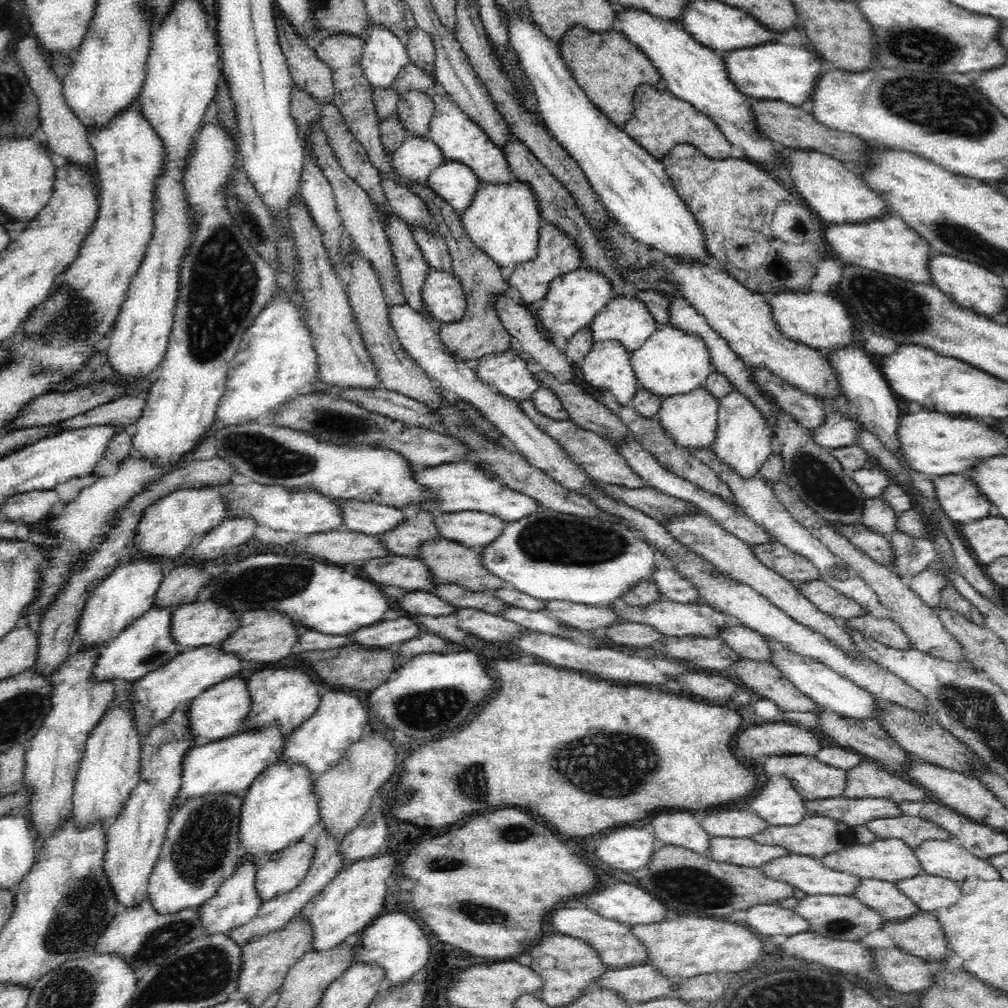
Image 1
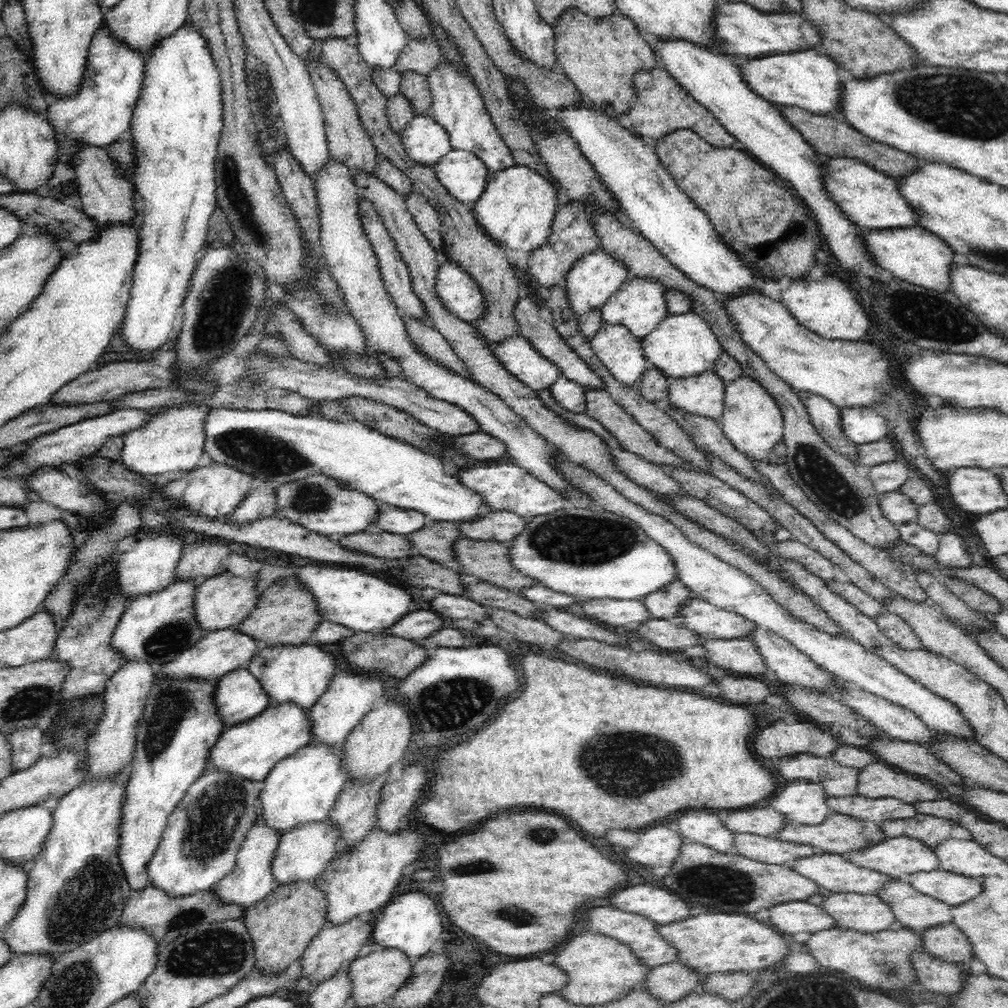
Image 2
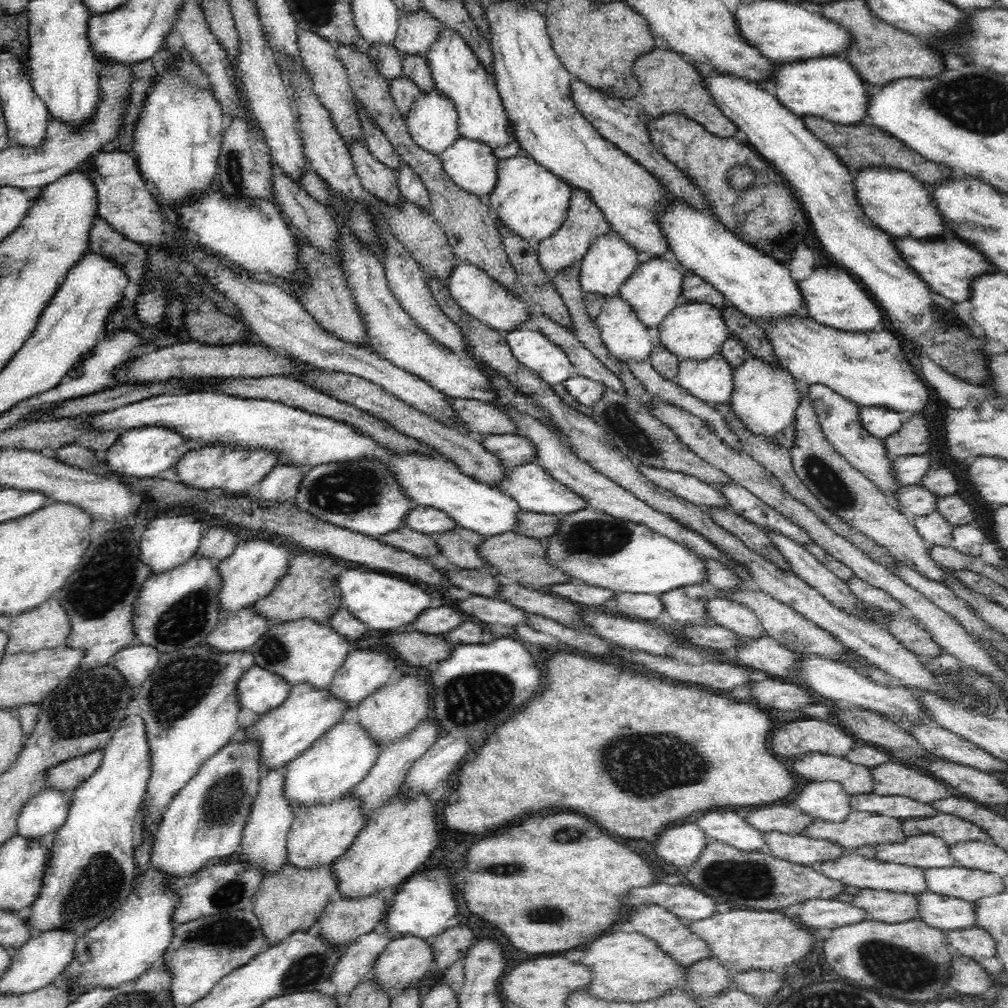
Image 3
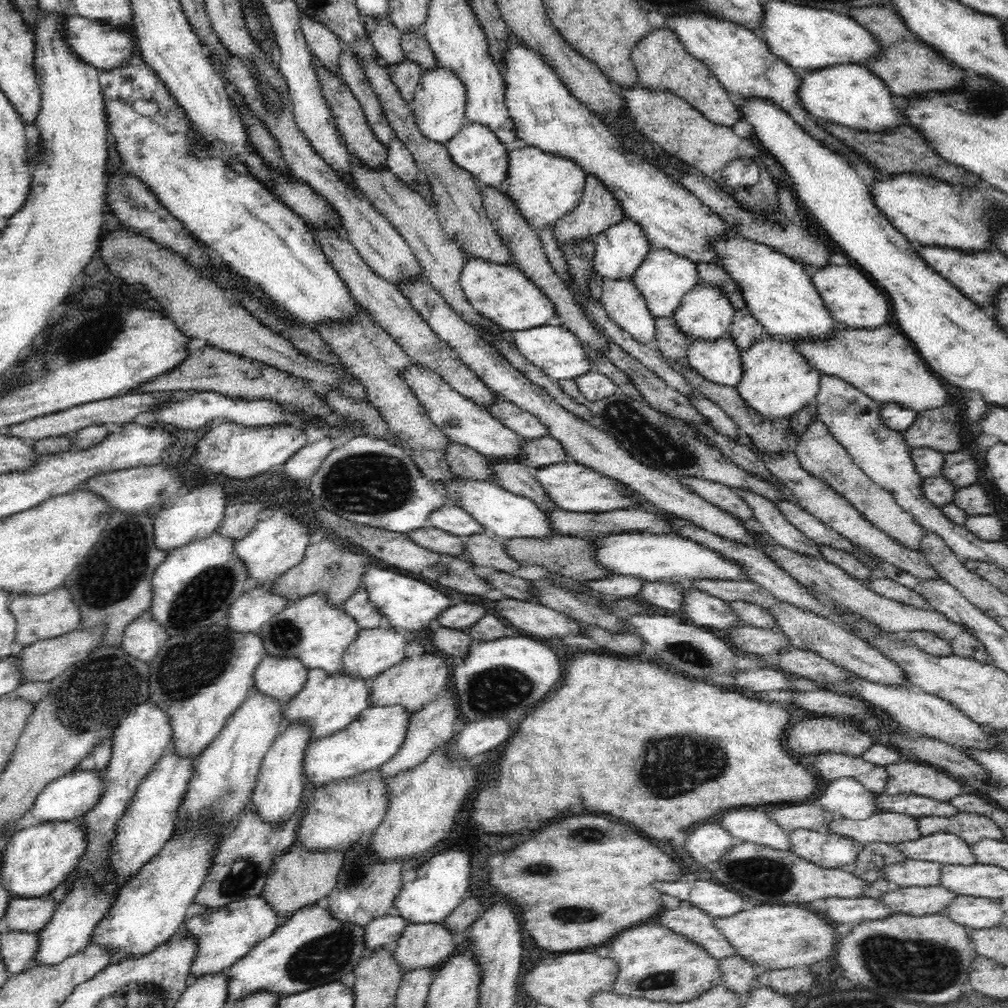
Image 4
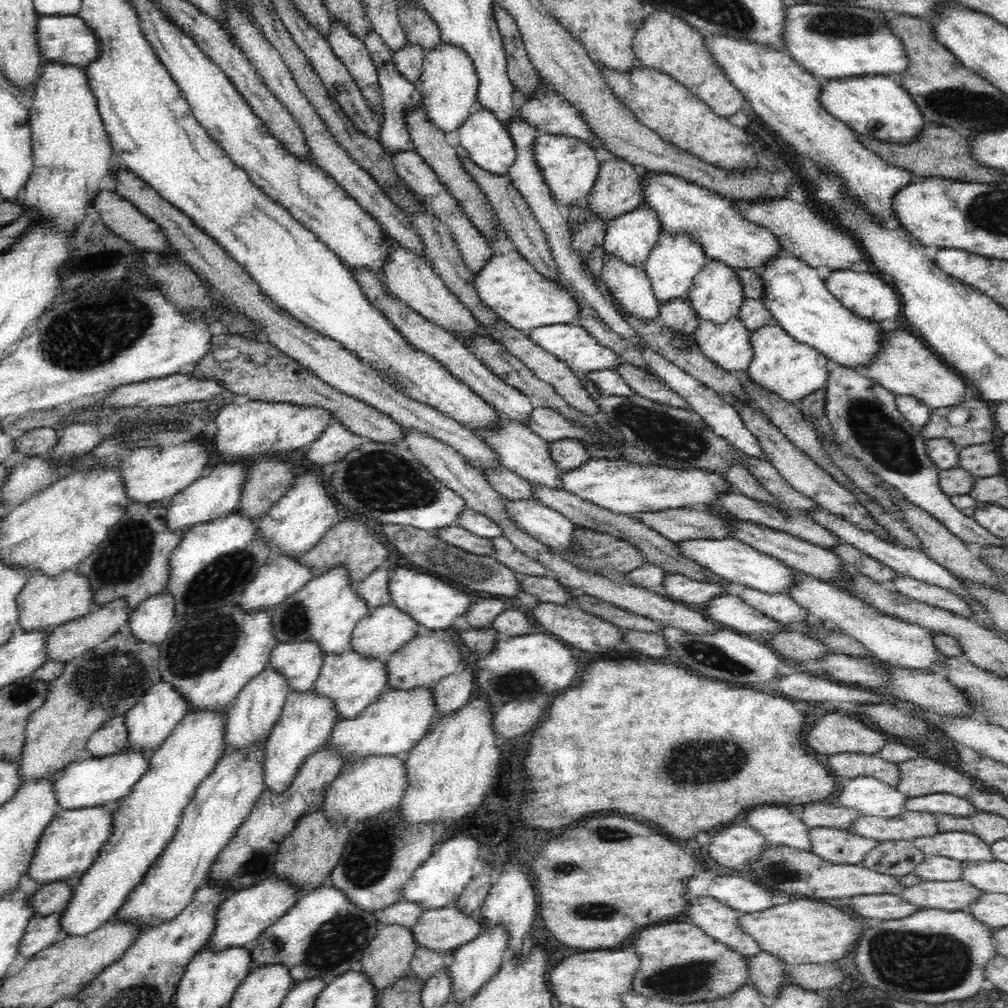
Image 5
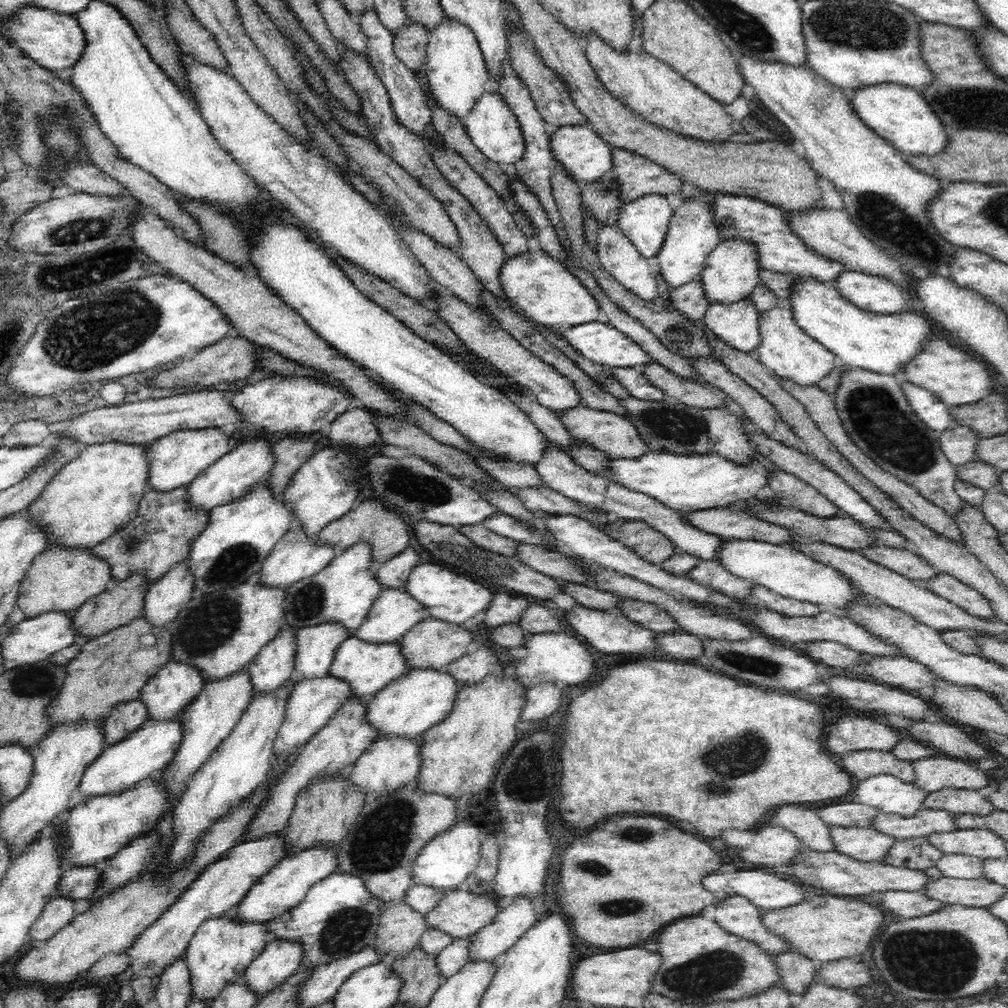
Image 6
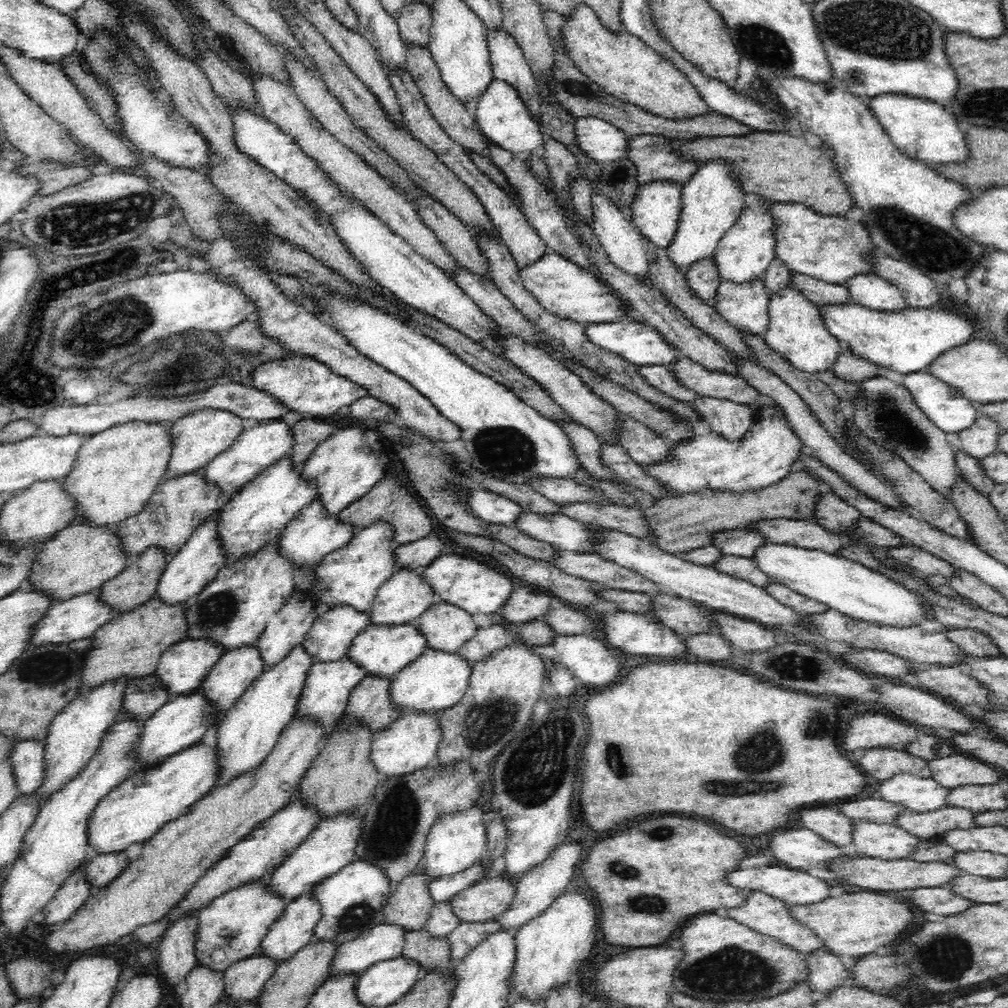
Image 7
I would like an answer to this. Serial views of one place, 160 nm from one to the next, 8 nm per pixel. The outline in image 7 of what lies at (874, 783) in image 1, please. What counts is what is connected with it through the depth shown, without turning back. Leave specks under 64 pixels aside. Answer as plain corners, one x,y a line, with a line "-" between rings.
955,752
944,758
929,760
933,777
946,788
967,784
996,784
1000,774
996,767
967,753

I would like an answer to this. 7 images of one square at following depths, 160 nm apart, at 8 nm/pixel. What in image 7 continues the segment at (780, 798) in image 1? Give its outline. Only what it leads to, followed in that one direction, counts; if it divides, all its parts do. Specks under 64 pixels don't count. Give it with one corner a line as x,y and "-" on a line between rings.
898,773
880,782
879,786
881,798
900,803
916,812
933,812
950,806
951,790
933,776
922,777
910,773

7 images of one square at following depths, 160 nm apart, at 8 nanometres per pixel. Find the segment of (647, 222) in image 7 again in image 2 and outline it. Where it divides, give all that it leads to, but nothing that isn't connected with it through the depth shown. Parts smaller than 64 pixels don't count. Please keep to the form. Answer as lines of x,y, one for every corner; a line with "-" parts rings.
604,248
587,253
579,258
573,268
570,268
570,272
562,282
567,292
569,307
578,317
588,310
603,307
610,295
613,295
625,283
628,275
629,270
626,269
626,265
622,265
622,261
618,261
614,254
606,253

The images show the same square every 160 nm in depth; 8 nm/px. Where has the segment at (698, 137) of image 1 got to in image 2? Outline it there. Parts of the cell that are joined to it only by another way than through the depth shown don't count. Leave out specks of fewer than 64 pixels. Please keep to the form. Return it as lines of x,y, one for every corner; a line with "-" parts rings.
642,68
634,74
633,85
637,92
637,99
627,112
632,131
645,141
654,143
659,137
674,132
676,128
689,128
696,132
714,148
743,149
743,144
736,140
721,124
721,122
686,89
665,68

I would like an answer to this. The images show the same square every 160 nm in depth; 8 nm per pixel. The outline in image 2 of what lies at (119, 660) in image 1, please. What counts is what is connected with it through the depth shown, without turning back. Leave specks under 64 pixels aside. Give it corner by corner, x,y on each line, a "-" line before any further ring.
174,580
158,592
146,592
129,601
113,632
113,648
121,652
125,661
148,660
154,672
172,662
179,652
192,648
205,635
205,629
197,624
193,604
197,586
194,580

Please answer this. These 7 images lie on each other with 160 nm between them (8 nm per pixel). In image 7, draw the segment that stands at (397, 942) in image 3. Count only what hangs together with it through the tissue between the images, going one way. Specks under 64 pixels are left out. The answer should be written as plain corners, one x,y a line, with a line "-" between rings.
492,874
486,878
481,878
477,883
472,886
467,886
462,892
456,894
451,898
454,905
454,912
460,918
461,922
480,922
486,921
492,923
496,920
498,915
501,915
516,898
517,879
509,874

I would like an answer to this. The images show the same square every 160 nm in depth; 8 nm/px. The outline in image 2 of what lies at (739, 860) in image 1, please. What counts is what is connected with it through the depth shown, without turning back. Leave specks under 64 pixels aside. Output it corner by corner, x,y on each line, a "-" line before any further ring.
736,834
733,840
736,854
750,857
764,864
780,864
790,867
794,860
806,858
819,852
809,844
794,844
778,840
775,837
758,836
757,834

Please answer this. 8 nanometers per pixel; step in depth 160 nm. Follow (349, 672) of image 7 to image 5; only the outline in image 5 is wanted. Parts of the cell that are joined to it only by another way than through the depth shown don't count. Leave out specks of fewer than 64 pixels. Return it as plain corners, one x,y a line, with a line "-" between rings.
291,691
283,705
282,715
274,725
273,732
266,741
266,756
264,764
264,786
272,792
283,792
294,780
294,774
302,766
306,757
320,749
332,733
333,726
341,718
338,717
337,706
330,697
322,697
314,691

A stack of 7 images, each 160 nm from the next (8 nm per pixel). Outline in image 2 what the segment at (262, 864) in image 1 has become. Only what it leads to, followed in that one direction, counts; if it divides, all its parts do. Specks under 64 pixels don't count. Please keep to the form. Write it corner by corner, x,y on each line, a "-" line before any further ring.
328,820
298,824
281,836
272,862
273,875
277,884
290,884
296,880
316,879
335,858
335,847
339,841
337,826
330,826

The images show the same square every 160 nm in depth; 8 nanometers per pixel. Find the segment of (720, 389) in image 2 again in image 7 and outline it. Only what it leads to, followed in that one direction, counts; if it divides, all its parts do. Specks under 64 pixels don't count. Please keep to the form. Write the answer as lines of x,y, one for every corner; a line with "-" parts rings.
763,275
750,281
722,281
713,302
730,325
764,334
769,326
770,299

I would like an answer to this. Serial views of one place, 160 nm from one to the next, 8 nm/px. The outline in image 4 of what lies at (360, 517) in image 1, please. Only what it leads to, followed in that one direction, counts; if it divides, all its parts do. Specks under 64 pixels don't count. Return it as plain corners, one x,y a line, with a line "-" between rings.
452,504
441,506
432,512
427,526
430,525
456,536
467,537
486,532
485,528
470,516
470,513

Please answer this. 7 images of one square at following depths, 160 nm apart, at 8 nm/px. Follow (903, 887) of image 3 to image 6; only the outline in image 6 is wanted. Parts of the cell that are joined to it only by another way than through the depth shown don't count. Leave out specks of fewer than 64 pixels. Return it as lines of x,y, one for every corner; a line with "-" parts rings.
943,854
935,867
940,870
943,877
974,880
983,878
983,864
984,860
976,856

